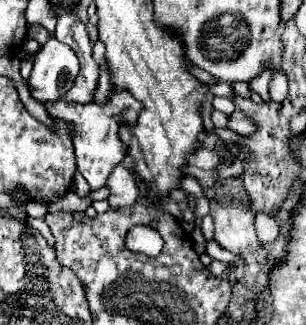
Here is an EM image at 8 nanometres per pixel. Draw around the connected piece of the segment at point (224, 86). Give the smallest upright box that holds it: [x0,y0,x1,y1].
[208,82,234,100]

